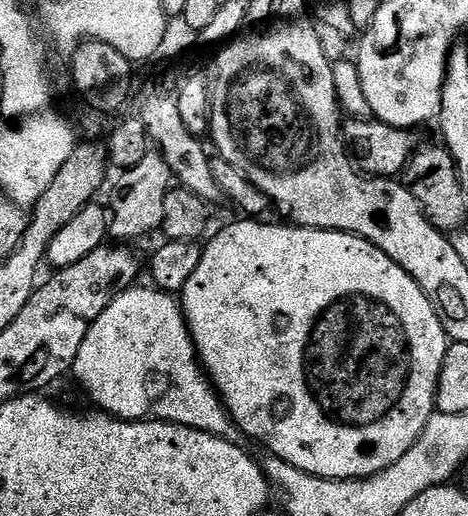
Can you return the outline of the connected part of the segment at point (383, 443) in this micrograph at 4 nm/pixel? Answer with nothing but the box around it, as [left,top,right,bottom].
[181,220,449,478]

